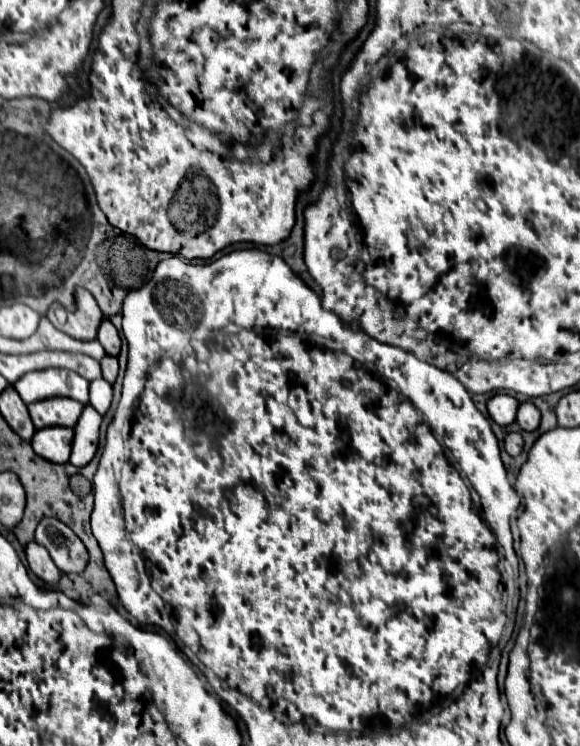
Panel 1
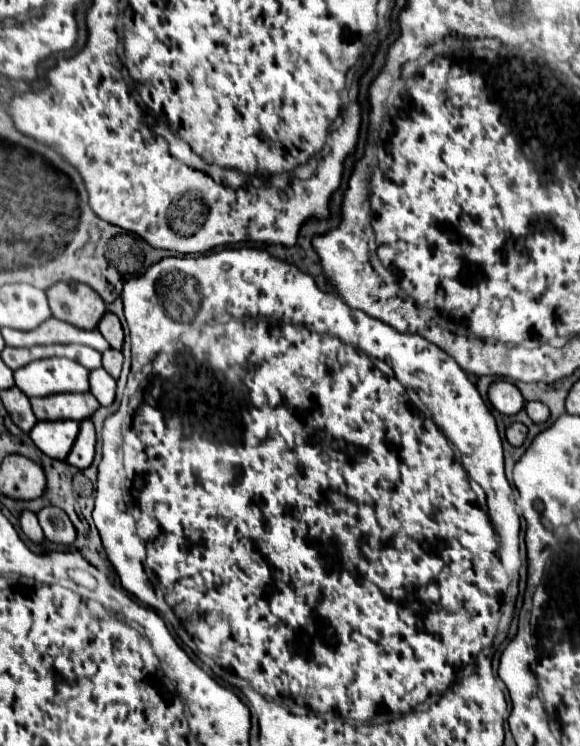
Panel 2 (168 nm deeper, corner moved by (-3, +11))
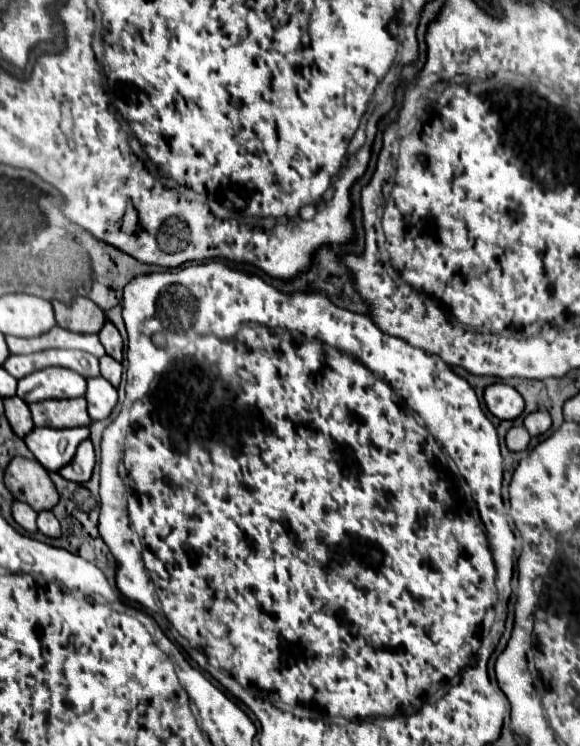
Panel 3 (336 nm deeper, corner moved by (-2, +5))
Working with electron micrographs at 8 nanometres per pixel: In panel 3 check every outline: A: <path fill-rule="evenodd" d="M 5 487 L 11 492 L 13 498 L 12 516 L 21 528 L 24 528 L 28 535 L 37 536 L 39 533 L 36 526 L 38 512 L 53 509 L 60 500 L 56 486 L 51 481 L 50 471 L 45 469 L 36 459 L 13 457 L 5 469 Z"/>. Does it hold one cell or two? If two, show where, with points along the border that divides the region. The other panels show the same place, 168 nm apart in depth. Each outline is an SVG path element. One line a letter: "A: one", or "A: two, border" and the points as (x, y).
A: two, border (15, 500), (25, 502), (37, 513)

